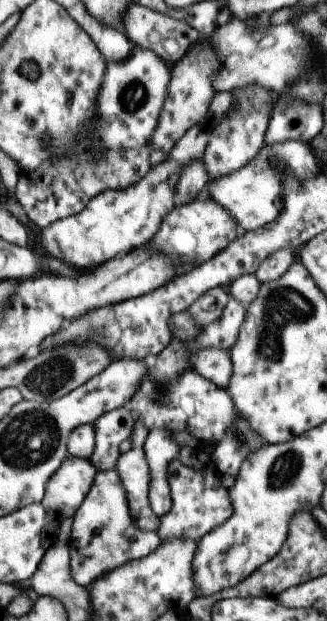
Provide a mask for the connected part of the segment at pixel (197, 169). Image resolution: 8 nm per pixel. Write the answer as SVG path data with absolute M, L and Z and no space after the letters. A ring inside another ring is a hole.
M200 158L185 164L179 170L179 179L175 184L174 206L189 203L200 197L200 192L203 191L208 179Z

